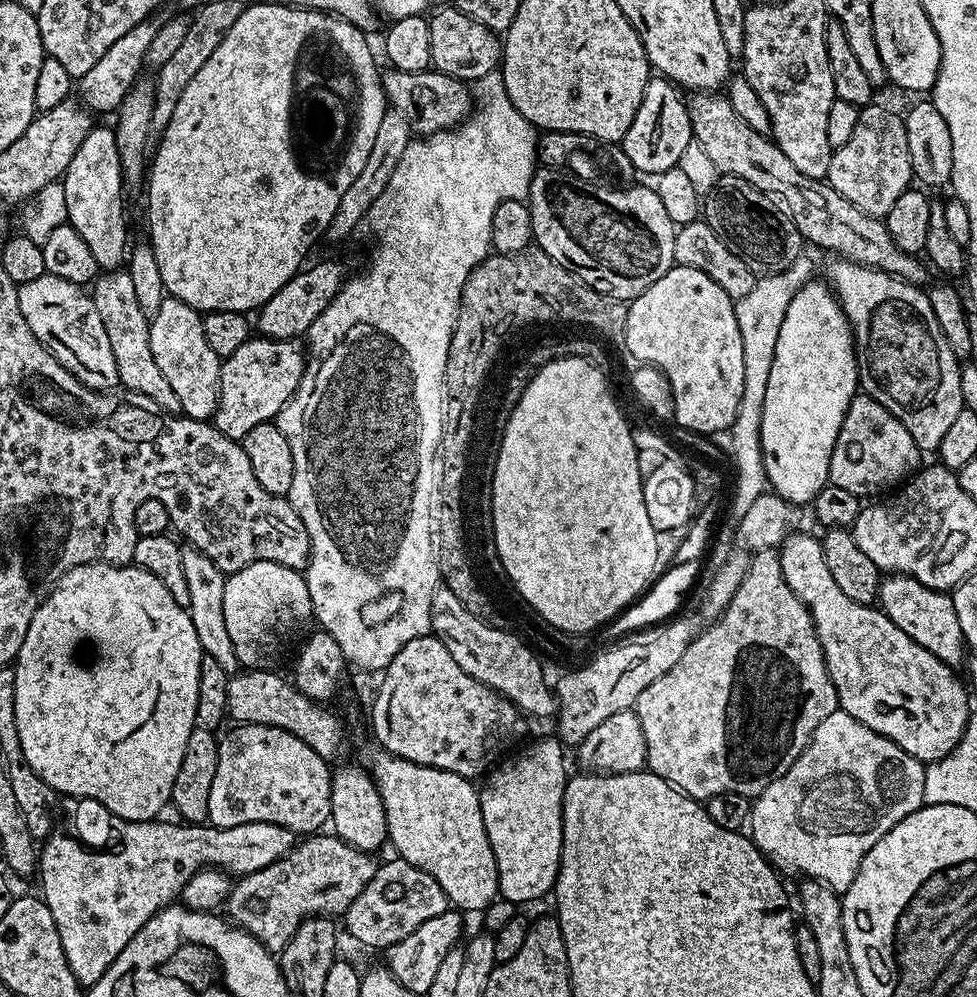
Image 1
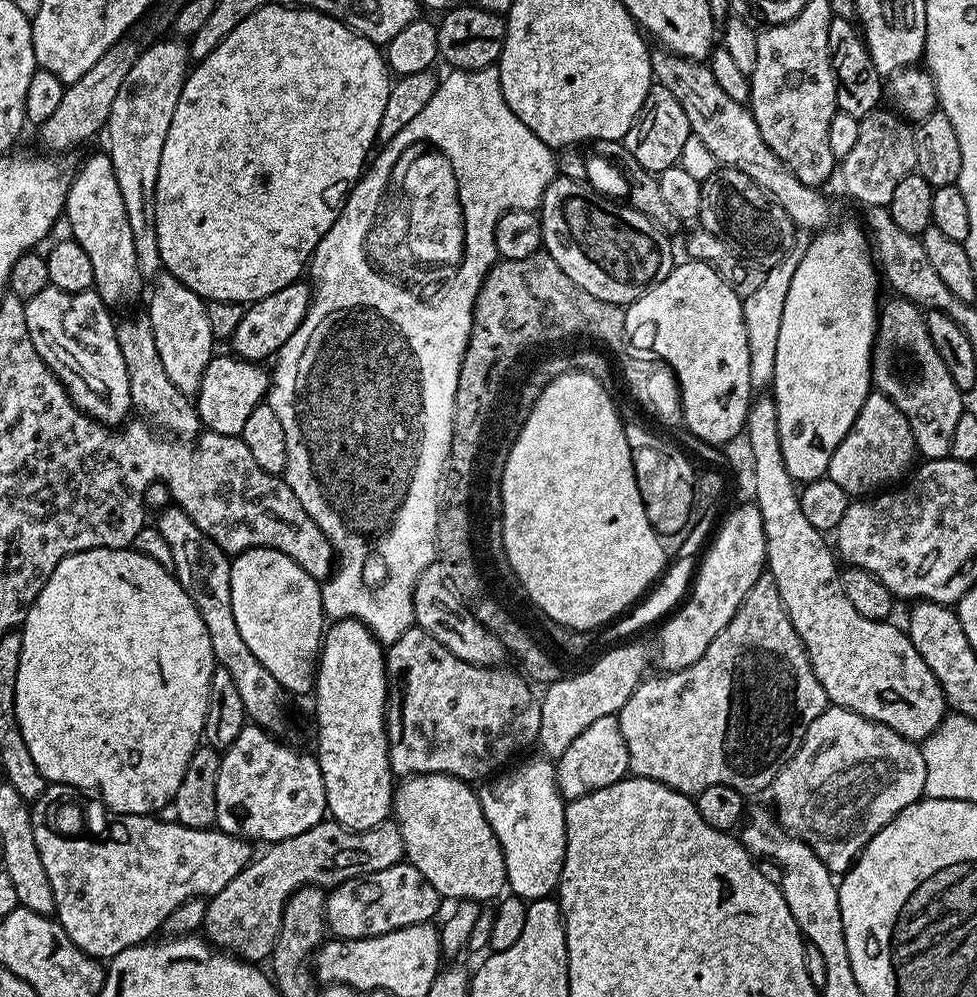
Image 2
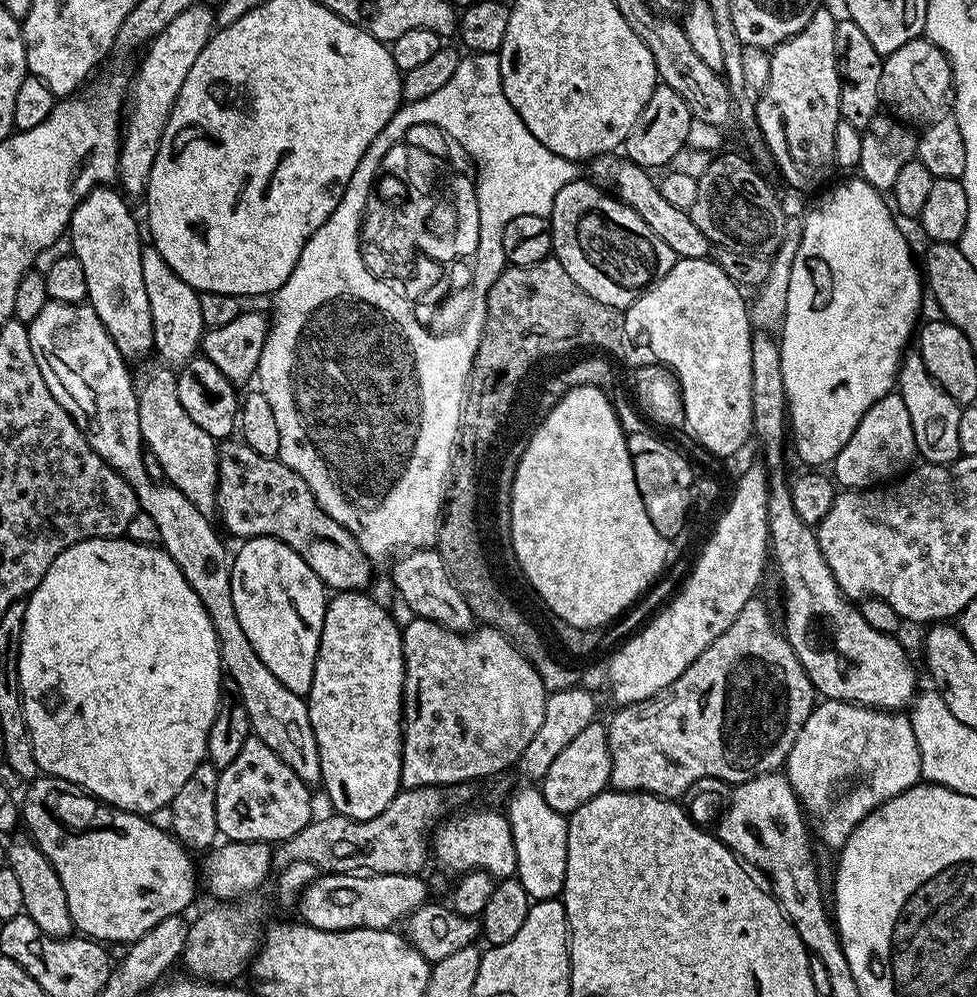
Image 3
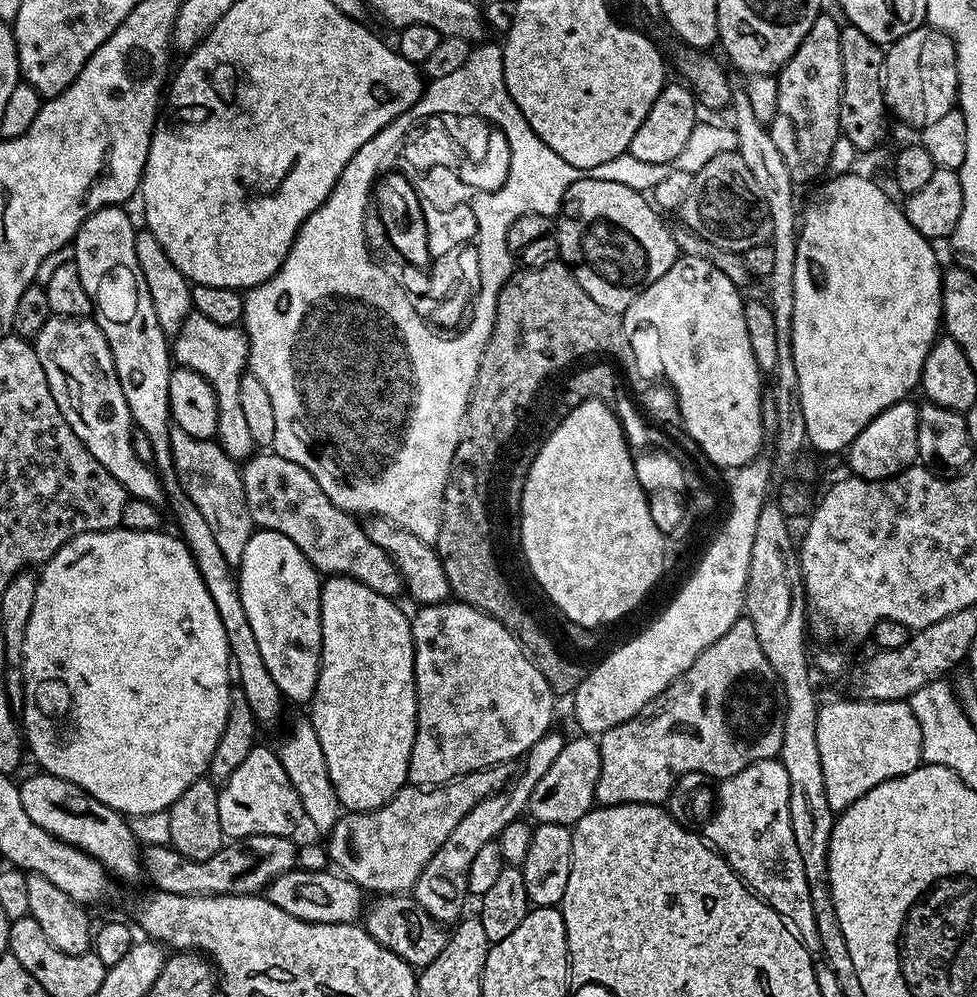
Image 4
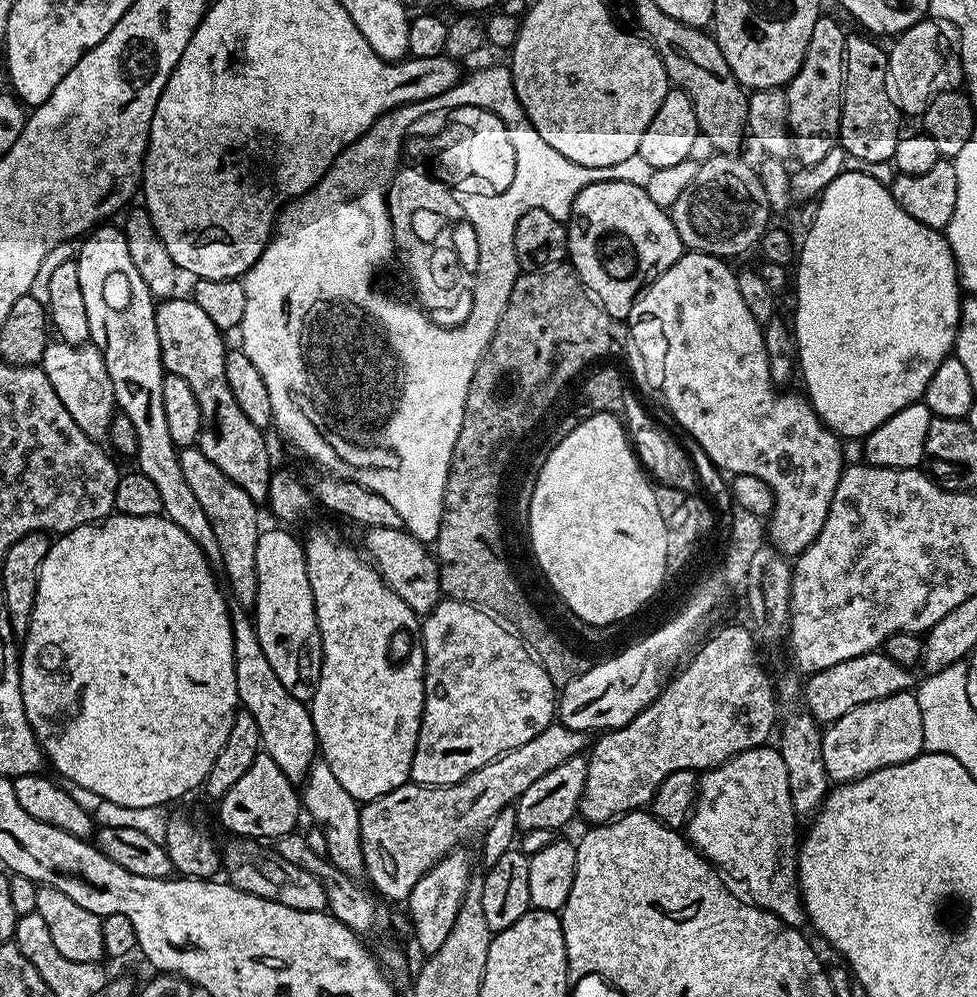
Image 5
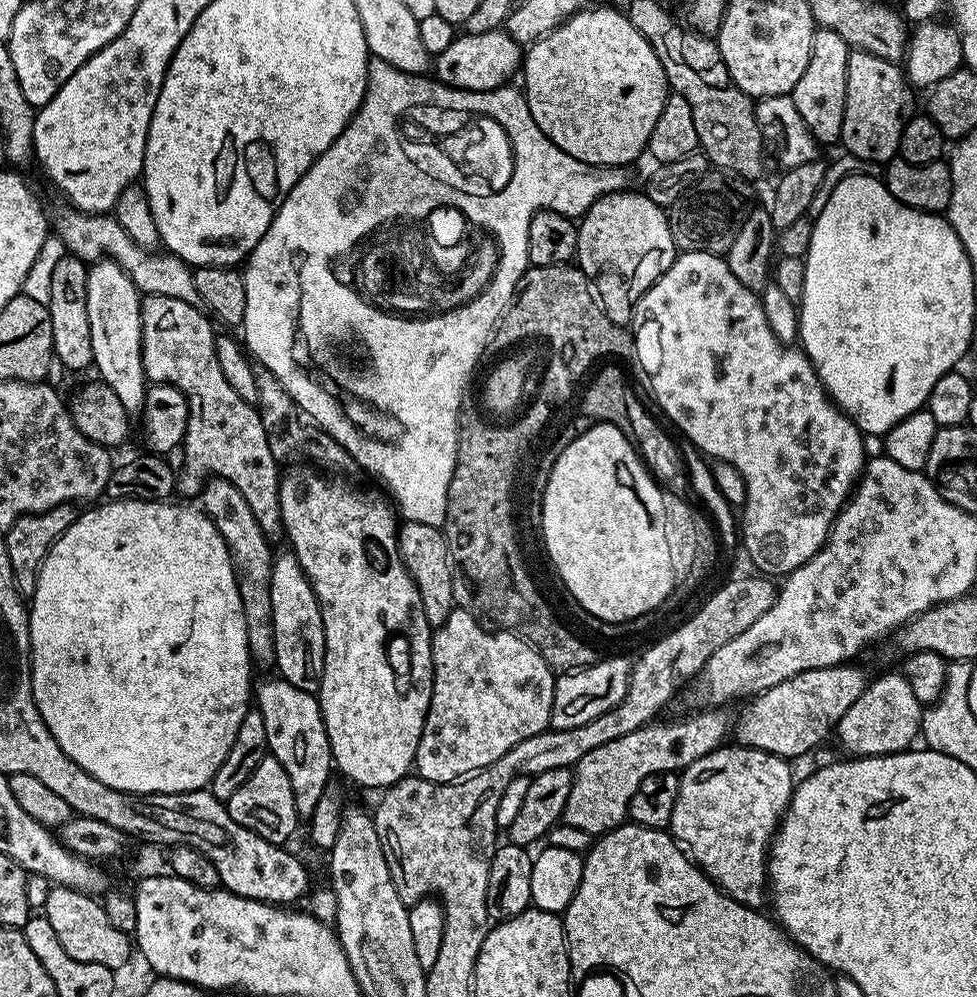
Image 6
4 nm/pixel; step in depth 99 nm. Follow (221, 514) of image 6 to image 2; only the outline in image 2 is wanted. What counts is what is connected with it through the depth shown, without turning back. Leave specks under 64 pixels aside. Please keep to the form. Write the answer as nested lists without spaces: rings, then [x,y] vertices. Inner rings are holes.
[[[140,314],[133,320],[121,319],[116,326],[116,337],[122,350],[122,362],[126,362],[126,374],[130,378],[132,408],[140,411],[137,413],[149,425],[173,437],[195,437],[202,428],[195,403],[186,394],[182,394],[182,390],[178,390],[170,378],[166,378],[166,369],[162,366],[162,358],[158,358],[158,346],[154,346],[154,330],[147,315]]]

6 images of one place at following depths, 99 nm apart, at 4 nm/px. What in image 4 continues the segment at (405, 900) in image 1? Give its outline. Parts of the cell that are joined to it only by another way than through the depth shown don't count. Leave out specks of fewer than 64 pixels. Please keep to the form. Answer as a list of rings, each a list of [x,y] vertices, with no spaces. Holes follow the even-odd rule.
[[[293,870],[285,876],[274,878],[266,889],[266,899],[271,904],[286,910],[286,914],[294,914],[294,918],[311,924],[353,923],[365,907],[364,896],[365,893],[356,883],[332,870],[322,872]]]

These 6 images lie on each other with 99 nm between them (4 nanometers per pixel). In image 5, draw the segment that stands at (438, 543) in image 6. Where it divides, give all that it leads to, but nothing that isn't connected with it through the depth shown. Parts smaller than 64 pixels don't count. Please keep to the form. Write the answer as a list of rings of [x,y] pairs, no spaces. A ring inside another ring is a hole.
[[[370,528],[363,533],[363,551],[370,557],[371,563],[380,573],[388,587],[392,588],[410,610],[423,618],[432,613],[437,602],[442,599],[440,591],[440,566],[421,537],[404,528]]]

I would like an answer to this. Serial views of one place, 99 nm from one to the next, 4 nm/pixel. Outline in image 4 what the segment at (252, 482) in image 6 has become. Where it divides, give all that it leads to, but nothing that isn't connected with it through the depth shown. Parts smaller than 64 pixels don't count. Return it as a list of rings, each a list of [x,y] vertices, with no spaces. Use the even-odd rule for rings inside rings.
[[[193,311],[176,331],[170,352],[179,367],[194,370],[210,382],[218,402],[216,438],[220,447],[231,460],[243,462],[249,459],[256,443],[250,438],[250,429],[243,416],[242,397],[238,395],[238,386],[248,368],[248,338],[243,327],[218,326],[218,322],[210,322],[210,318],[202,318],[202,314]]]

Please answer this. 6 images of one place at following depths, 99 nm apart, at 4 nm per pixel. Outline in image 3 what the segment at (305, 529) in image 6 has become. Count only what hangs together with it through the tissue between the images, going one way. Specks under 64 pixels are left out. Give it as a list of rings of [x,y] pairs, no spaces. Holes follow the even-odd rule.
[[[367,591],[359,592],[336,592],[329,599],[326,618],[322,622],[322,638],[318,646],[318,658],[314,666],[314,682],[310,686],[306,703],[310,714],[310,726],[314,726],[314,738],[318,742],[318,754],[322,762],[322,774],[320,784],[328,795],[328,800],[333,804],[339,815],[351,820],[369,820],[378,818],[386,806],[402,790],[400,775],[402,774],[402,738],[404,737],[404,634],[401,625],[396,625],[396,620],[382,608],[376,601],[368,597]]]

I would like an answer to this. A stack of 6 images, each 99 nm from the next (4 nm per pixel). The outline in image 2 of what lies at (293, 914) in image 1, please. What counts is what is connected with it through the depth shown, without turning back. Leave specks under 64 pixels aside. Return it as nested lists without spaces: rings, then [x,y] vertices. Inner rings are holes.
[[[328,818],[294,838],[269,843],[265,848],[268,849],[261,856],[259,853],[252,863],[246,865],[234,878],[234,882],[222,886],[222,890],[218,890],[218,894],[208,900],[208,909],[204,911],[202,925],[203,935],[213,948],[218,948],[222,952],[227,952],[255,965],[259,965],[260,960],[267,961],[271,957],[274,942],[278,942],[278,930],[282,926],[282,910],[286,906],[290,894],[294,894],[294,890],[307,888],[310,884],[331,890],[337,884],[353,880],[356,876],[386,870],[405,859],[400,827],[394,822],[379,824],[377,828],[371,828],[365,832],[352,832],[337,824],[335,820]]]

